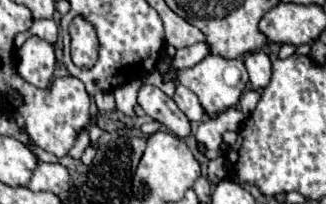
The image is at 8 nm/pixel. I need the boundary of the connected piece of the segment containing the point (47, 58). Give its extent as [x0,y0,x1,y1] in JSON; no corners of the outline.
[18,35,56,87]

